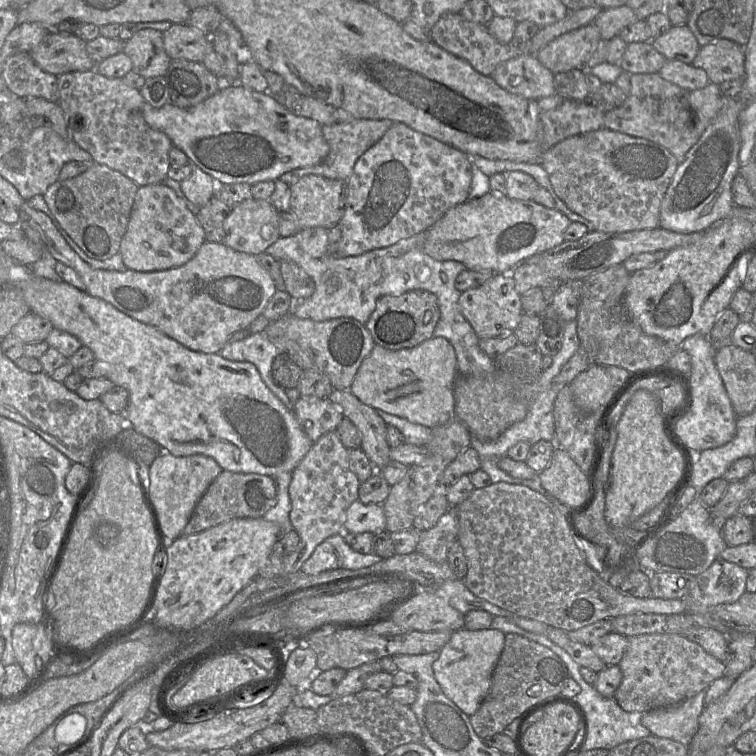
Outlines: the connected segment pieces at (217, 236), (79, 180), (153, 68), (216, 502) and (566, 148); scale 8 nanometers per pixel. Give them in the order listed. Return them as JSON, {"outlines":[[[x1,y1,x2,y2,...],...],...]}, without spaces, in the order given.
{"outlines":[[[213,195,196,215,197,221,205,232,205,241,222,243,223,222,231,211,231,207]],[[96,163,73,178,55,181,43,197,73,241,89,257,106,260,119,252,139,187,119,171]],[[145,28,138,30,124,42,126,55,133,63,133,70,145,79,164,76,171,58,165,51,163,32]],[[222,470,196,504,180,536,196,534,235,518,261,518,276,504,276,496,276,482,270,476]],[[600,128,574,135,547,149,540,165,549,175,555,194,575,213,590,221,595,231,622,233,660,227,660,206,678,162,664,146,645,138]]]}

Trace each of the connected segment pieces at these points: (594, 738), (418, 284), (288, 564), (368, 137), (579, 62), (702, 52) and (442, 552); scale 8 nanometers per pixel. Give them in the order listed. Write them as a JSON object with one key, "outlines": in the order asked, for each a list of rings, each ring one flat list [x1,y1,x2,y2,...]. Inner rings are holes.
{"outlines":[[[494,616,491,628,500,630,504,634,518,634,531,641,537,642,550,649,564,662,568,669,570,677,572,677,581,688,580,693,574,698,582,706,587,716,588,733,582,745,582,751,599,748,611,750,612,748,616,747,621,743,636,740,639,738,644,738,651,735,650,730,644,727,641,723,643,713,627,712,620,707,620,705,614,698,606,698,602,696,596,690,594,685,587,683,583,679,583,677,580,674,581,666,577,664,564,649,553,643,546,636,523,630,522,628,514,624,509,618,501,616]],[[425,231,359,256,340,258,326,254,321,258,312,258,301,250,297,233,279,237,265,252,279,261,287,260,297,264,315,284,314,293,309,298,294,301,290,315,316,322,350,318,365,325,380,297,398,296,416,289,426,290,434,293,439,302,440,317,433,335,443,337,451,343,456,353,459,374,480,377,495,372,495,361,481,350,479,337,460,310,461,292,456,289,455,280,467,268,455,260,439,261,430,257,422,250,424,240]],[[336,431,325,433,313,444,292,471,289,485,291,500,289,517,293,529,300,537,298,548,287,556,274,555,272,551,262,576,258,577,285,576,299,572,320,543,330,536,344,532,346,511,354,501,358,500,360,485,348,462,349,450,342,445]],[[353,119,344,123,322,125,323,137,329,145,327,157,317,165,290,170,282,174,279,180,290,186,305,175,315,174,328,179,347,181,358,158,379,141,392,125,393,121,389,119]],[[593,22,556,37,536,53,536,58,554,74,585,68,586,60,600,38,600,32]],[[720,39,700,46,692,65,703,69,710,83,723,82,744,77,744,51,739,44]],[[450,506,435,527,420,532,416,551,434,562,444,563,449,546,457,540,458,530,457,508]]]}

